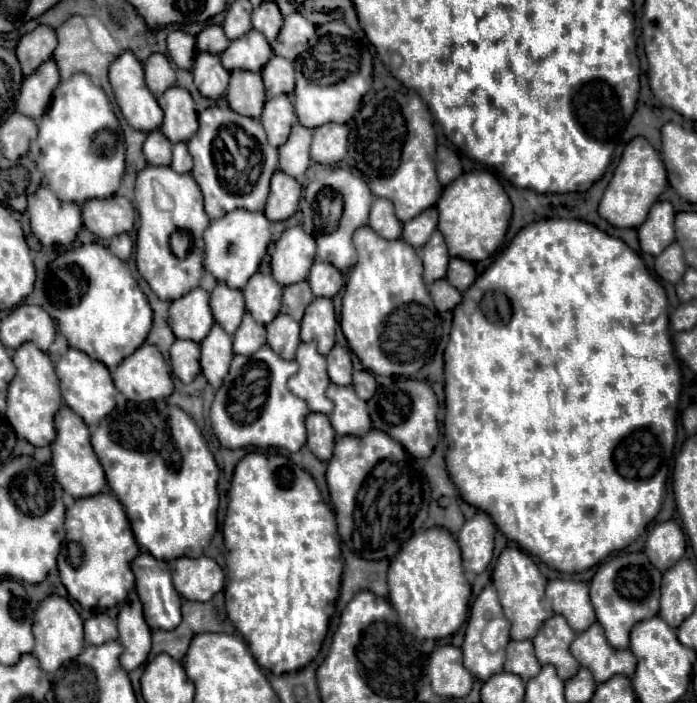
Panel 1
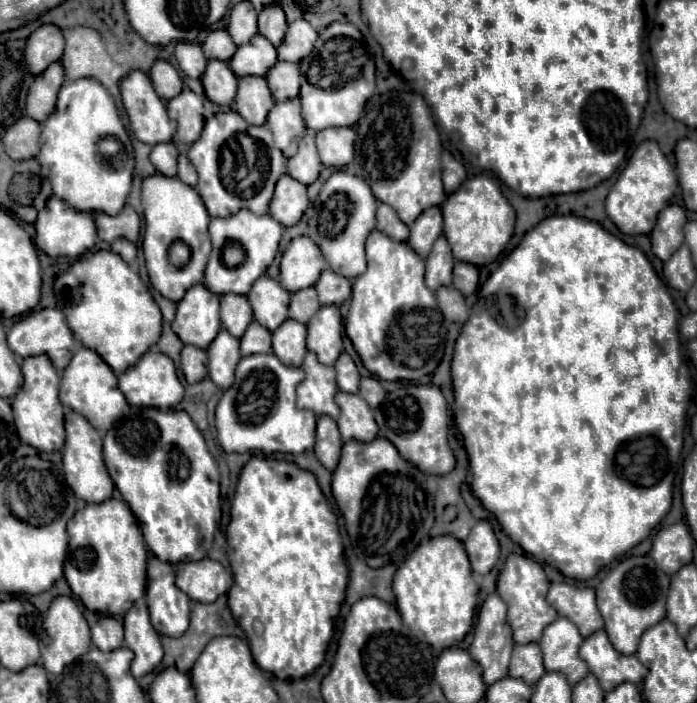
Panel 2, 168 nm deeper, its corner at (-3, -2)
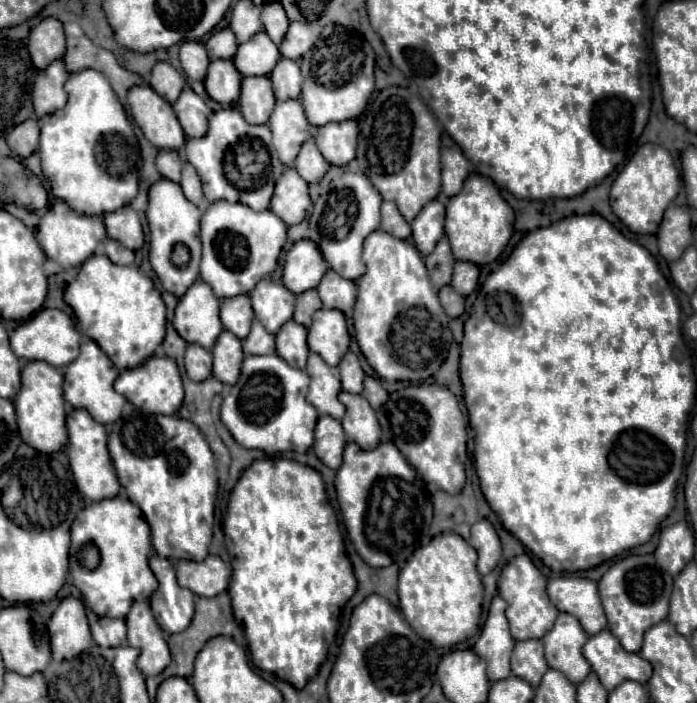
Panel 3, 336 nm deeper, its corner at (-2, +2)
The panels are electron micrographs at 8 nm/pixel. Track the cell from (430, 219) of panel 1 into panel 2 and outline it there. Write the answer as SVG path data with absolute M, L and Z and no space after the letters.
M431 207L423 211L423 215L419 215L419 219L411 225L411 235L407 243L419 257L425 259L429 255L435 239L441 235L441 225L443 225L443 217L439 207Z

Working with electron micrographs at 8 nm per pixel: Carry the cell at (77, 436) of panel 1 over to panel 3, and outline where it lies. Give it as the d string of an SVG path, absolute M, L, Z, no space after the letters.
M74 409L68 417L66 417L66 427L68 427L68 457L70 457L70 471L74 475L74 481L80 489L80 493L90 499L90 501L98 501L98 499L108 499L118 495L120 491L120 483L112 465L112 459L108 455L108 433L106 427L96 423L86 409Z

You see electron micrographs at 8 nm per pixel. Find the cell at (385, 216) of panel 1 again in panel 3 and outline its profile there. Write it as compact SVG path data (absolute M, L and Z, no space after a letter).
M390 201L382 203L382 231L398 239L410 239L410 225L406 223L406 219L402 219L398 207Z

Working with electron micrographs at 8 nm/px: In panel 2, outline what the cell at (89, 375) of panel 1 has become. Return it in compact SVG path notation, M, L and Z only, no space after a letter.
M87 347L79 349L73 355L71 363L67 365L67 369L61 377L59 399L63 405L81 413L99 431L107 431L125 407L125 395L117 387L115 373L111 371L111 367L107 367L107 363L103 363L103 359L95 351L91 351Z

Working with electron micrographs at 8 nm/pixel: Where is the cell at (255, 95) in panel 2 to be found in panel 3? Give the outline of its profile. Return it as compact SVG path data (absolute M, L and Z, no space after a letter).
M244 77L242 95L238 99L240 111L250 125L262 125L268 121L274 109L274 93L268 77Z

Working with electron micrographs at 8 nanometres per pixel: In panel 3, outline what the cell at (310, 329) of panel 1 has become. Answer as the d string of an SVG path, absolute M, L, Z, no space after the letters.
M320 309L312 317L312 327L308 329L308 347L318 353L330 367L336 367L342 355L348 351L350 333L346 317L342 311Z

